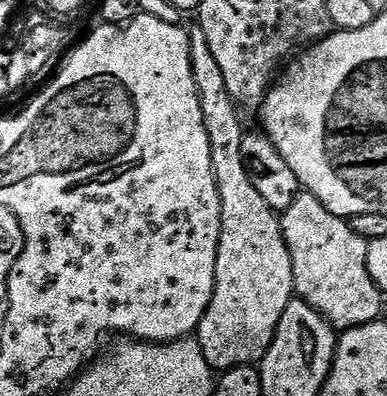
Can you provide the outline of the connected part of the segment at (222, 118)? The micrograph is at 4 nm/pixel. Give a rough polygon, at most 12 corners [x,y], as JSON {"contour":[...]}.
{"contour":[[206,44],[190,68],[222,204],[213,371],[263,362],[294,300],[277,211],[246,164],[238,103]]}

